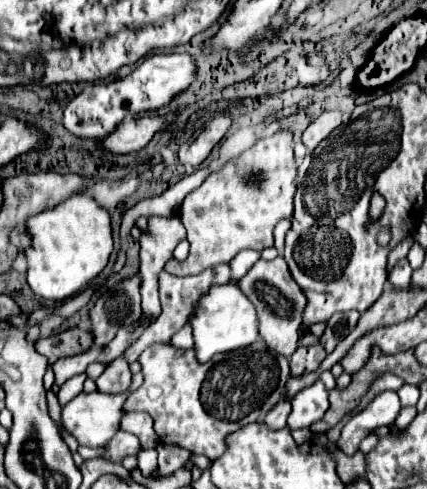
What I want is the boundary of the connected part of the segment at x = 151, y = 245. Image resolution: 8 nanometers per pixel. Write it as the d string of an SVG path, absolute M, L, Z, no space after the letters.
M153 216L149 218L149 234L143 234L139 244L139 276L141 276L141 308L143 308L143 316L141 316L141 324L155 320L161 314L161 304L159 304L159 292L157 292L157 274L163 270L165 262L169 258L173 258L173 250L175 246L185 238L185 226L181 222L179 216Z

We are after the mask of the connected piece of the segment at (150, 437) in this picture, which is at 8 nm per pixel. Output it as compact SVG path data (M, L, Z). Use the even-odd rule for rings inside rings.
M141 412L125 414L121 420L121 430L135 434L141 442L141 448L155 448L157 446L157 436L153 432L153 420L147 414L141 414Z

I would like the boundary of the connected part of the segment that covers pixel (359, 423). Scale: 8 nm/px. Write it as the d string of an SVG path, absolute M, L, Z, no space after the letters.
M397 392L377 394L359 414L355 414L343 428L337 446L345 454L355 454L359 442L379 426L391 426L399 416L399 398Z

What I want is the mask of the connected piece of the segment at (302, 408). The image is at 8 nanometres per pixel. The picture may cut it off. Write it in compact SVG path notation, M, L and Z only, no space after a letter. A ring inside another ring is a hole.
M317 380L313 386L307 386L303 390L299 390L293 400L293 410L289 414L289 428L297 430L297 428L307 428L313 422L321 420L323 414L329 408L329 400L327 400L327 388L323 386L321 380Z

